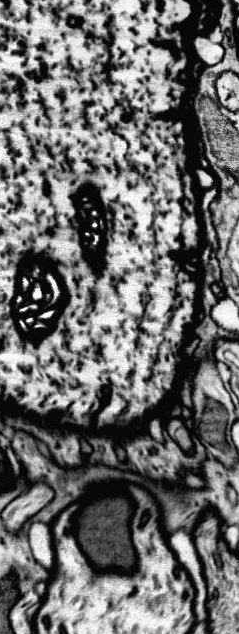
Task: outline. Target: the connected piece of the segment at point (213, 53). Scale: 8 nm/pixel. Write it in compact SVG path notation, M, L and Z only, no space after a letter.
M195 36L193 38L193 50L199 56L199 60L207 66L213 66L223 60L223 46L211 42L207 36Z

